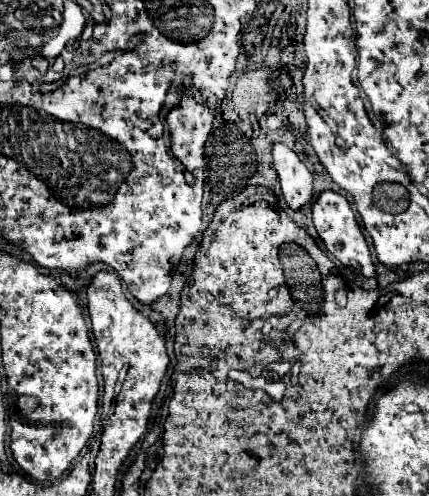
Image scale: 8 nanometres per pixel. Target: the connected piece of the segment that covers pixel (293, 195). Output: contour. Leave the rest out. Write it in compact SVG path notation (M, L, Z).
M274 144L272 154L274 154L274 168L278 172L282 196L286 204L292 210L302 210L314 194L310 170L304 166L298 154L290 150L286 144Z

